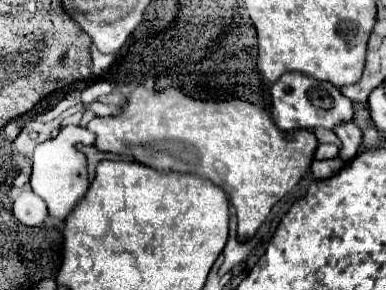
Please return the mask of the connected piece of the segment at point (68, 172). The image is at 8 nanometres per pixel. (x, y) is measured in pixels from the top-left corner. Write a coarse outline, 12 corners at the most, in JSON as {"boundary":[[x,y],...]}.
{"boundary":[[78,126],[38,144],[30,186],[66,220],[90,186]]}

